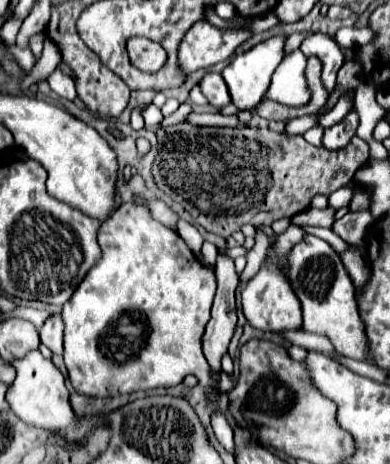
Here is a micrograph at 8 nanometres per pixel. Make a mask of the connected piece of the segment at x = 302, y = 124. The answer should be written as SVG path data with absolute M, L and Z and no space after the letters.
M320 112L320 114L316 114L316 116L302 116L302 118L290 120L290 122L286 124L286 128L284 128L284 134L286 134L286 136L298 136L298 134L304 134L308 128L316 126L316 120L318 120L322 114L324 114L324 112Z

